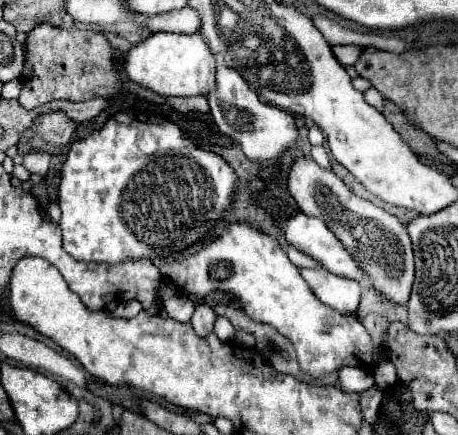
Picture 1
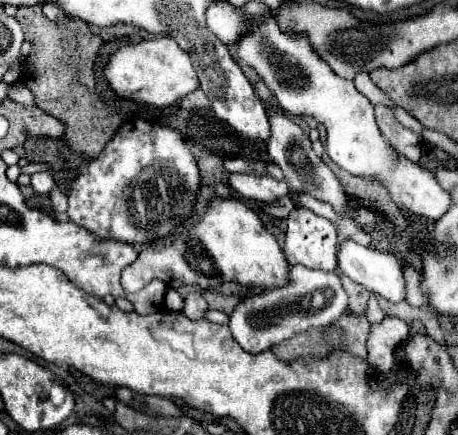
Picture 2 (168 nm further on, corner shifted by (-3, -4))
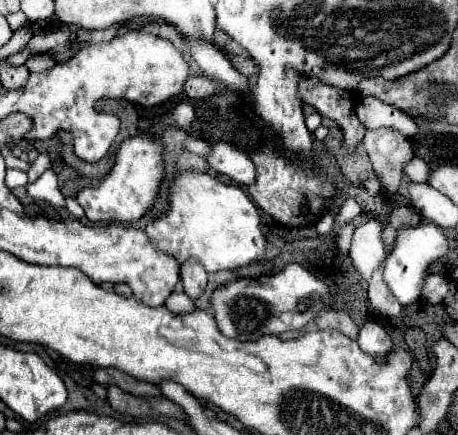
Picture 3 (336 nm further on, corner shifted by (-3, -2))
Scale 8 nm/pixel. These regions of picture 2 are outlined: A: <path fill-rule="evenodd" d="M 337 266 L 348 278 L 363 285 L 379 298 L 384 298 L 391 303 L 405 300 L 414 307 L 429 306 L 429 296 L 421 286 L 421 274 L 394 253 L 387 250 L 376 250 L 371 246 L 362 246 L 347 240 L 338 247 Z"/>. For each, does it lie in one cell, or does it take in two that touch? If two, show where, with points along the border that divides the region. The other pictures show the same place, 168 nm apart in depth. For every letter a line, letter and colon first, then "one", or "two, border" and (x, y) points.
A: two, border (406, 263), (403, 270), (405, 299)

